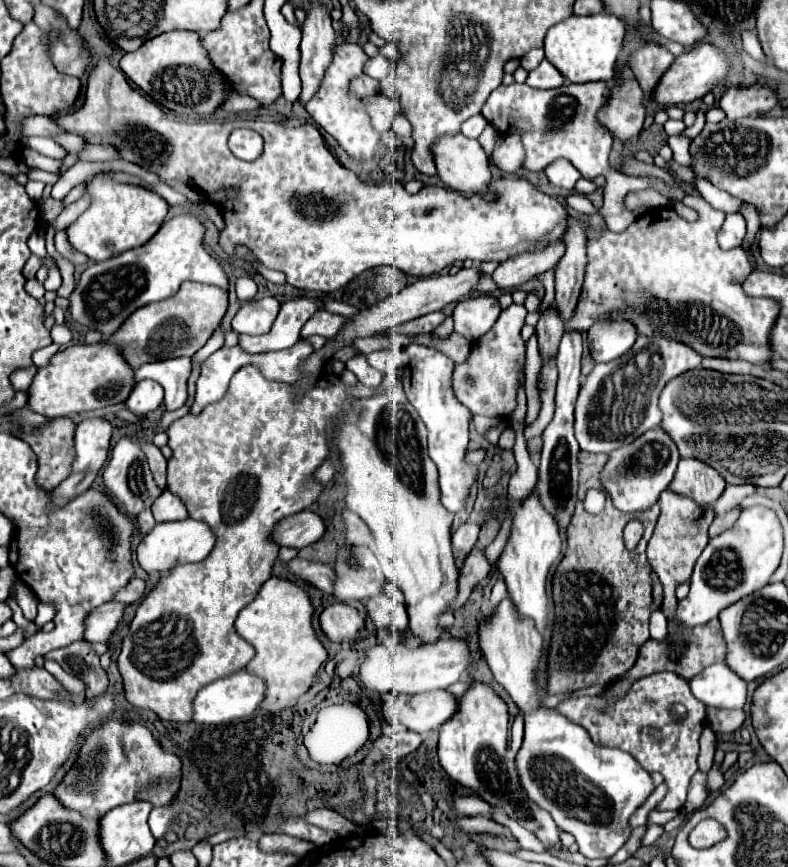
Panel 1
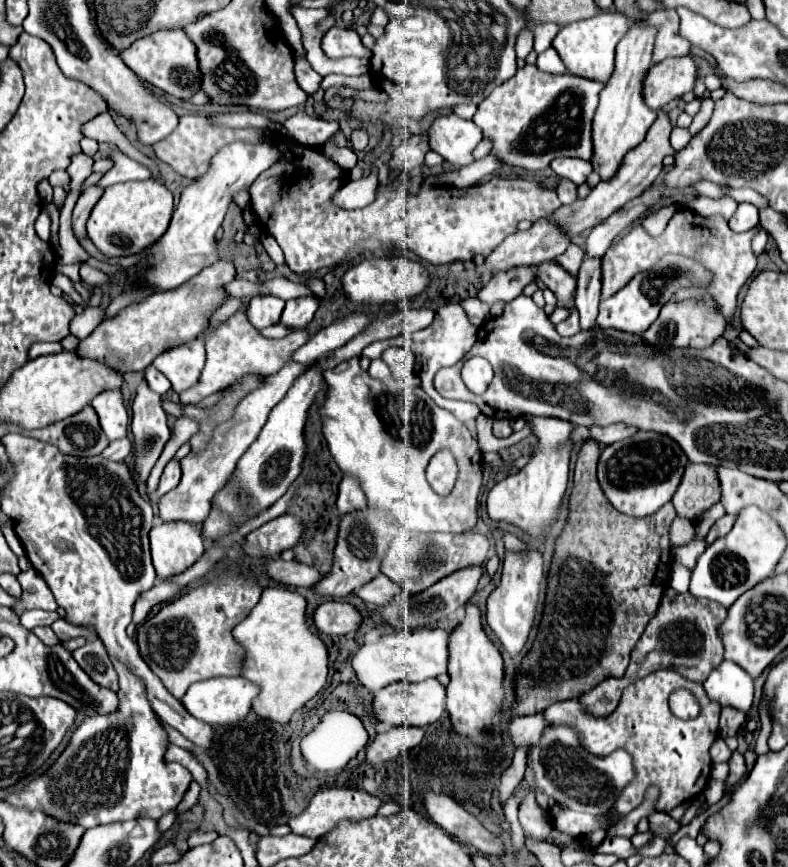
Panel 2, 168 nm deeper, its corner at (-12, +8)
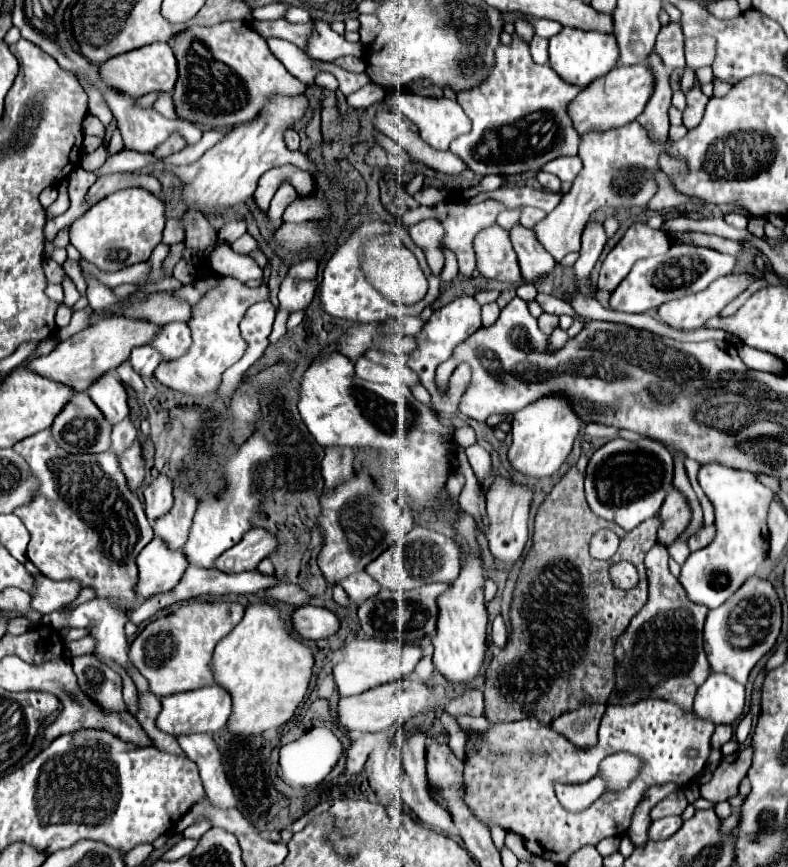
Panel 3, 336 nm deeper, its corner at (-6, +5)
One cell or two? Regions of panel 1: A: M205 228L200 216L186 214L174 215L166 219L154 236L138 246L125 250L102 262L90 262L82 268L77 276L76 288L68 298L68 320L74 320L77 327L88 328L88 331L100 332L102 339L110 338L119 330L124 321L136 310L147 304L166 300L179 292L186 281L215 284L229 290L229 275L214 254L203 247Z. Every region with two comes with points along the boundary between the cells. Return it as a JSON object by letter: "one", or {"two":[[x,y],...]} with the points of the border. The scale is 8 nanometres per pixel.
{"A":"one"}

